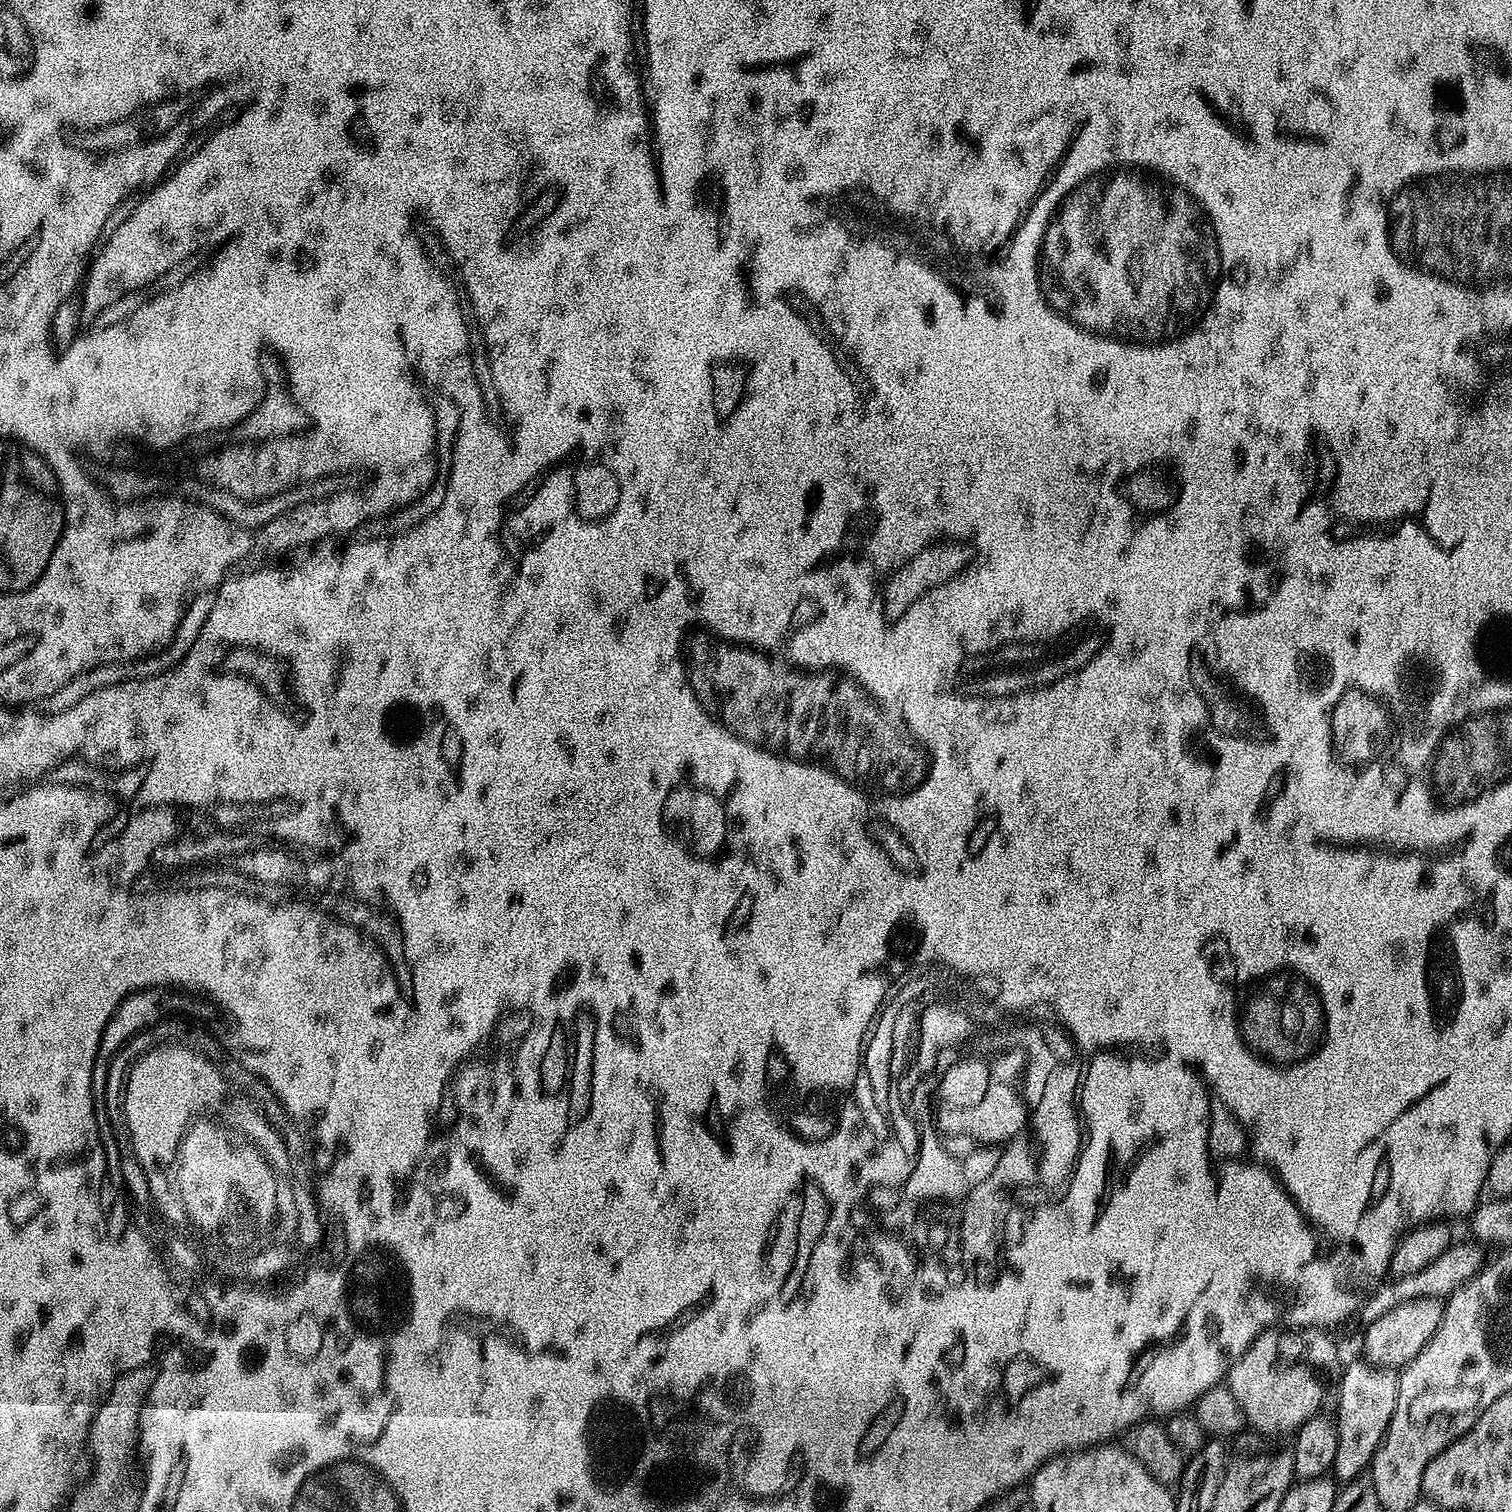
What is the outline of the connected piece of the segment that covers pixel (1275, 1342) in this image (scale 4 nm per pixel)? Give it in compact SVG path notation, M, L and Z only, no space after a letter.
M1267 1328L1262 1334L1258 1334L1246 1354L1242 1354L1242 1358L1232 1364L1226 1377L1228 1389L1230 1394L1234 1394L1238 1406L1242 1406L1245 1421L1251 1427L1253 1424L1257 1433L1265 1432L1268 1436L1280 1436L1283 1432L1295 1433L1311 1416L1320 1412L1322 1394L1330 1384L1328 1375L1337 1371L1336 1344L1328 1335L1323 1328Z

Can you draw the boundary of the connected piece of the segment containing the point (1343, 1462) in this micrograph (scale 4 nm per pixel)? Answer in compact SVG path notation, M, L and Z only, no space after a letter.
M1357 1358L1344 1373L1341 1371L1338 1391L1340 1411L1334 1417L1338 1434L1338 1454L1334 1454L1330 1472L1337 1481L1352 1482L1365 1475L1376 1451L1384 1441L1390 1418L1394 1418L1394 1406L1398 1406L1399 1375L1391 1368L1380 1368Z

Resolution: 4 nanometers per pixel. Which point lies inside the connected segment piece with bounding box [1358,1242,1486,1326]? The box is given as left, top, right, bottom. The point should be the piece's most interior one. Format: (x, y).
(1453, 1268)

